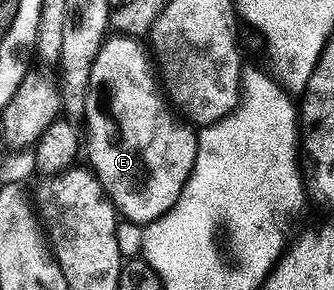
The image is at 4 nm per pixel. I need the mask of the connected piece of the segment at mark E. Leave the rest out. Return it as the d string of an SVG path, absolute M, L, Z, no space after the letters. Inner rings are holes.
M119 36L116 40L108 39L92 68L91 85L85 96L87 128L91 131L90 167L102 181L107 196L118 211L124 217L127 215L133 223L139 224L138 226L146 226L160 220L177 203L183 193L183 187L191 177L191 171L195 169L199 153L196 129L187 122L179 128L184 121L176 115L172 105L165 99L153 68L141 68L153 66L148 49L144 48L127 36Z

